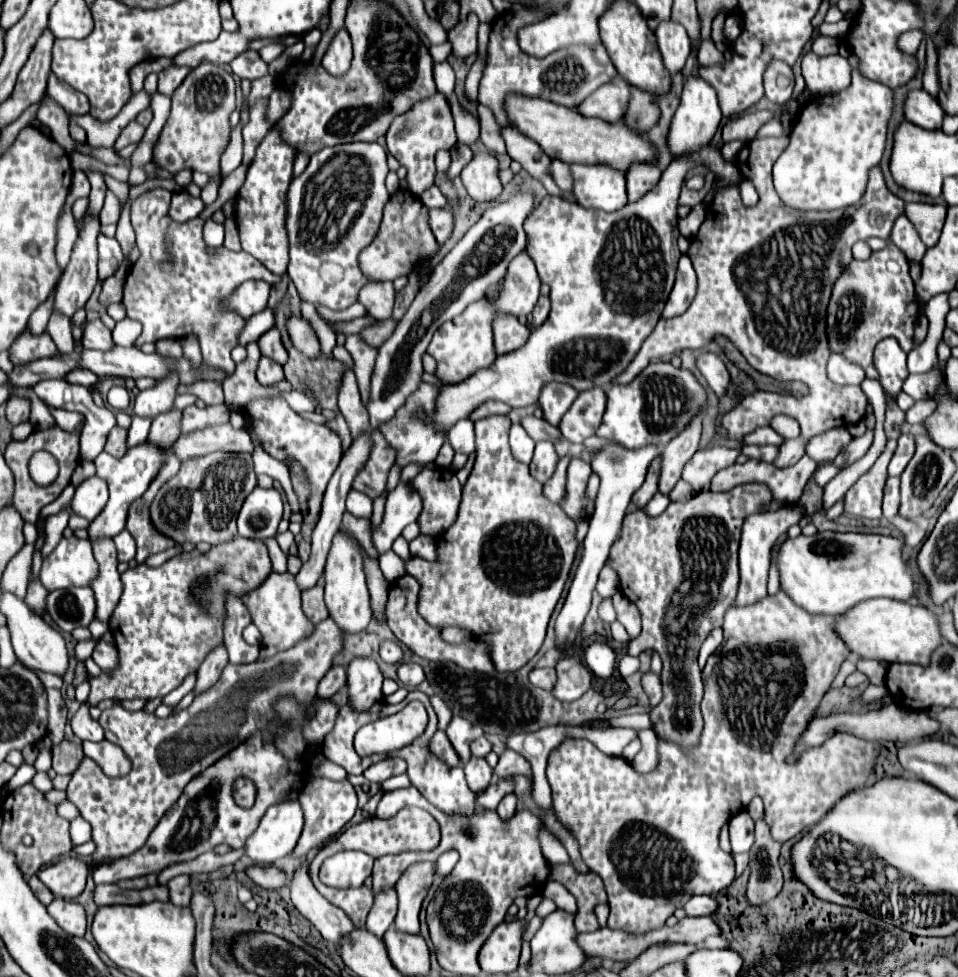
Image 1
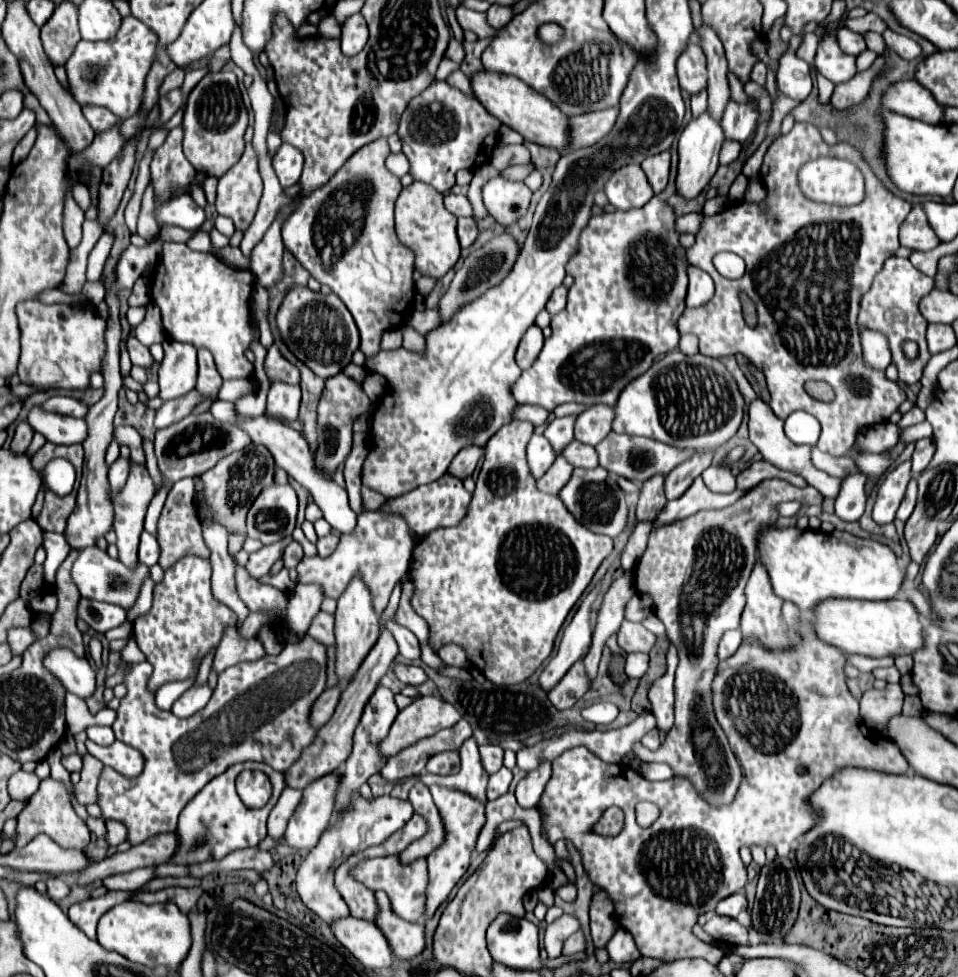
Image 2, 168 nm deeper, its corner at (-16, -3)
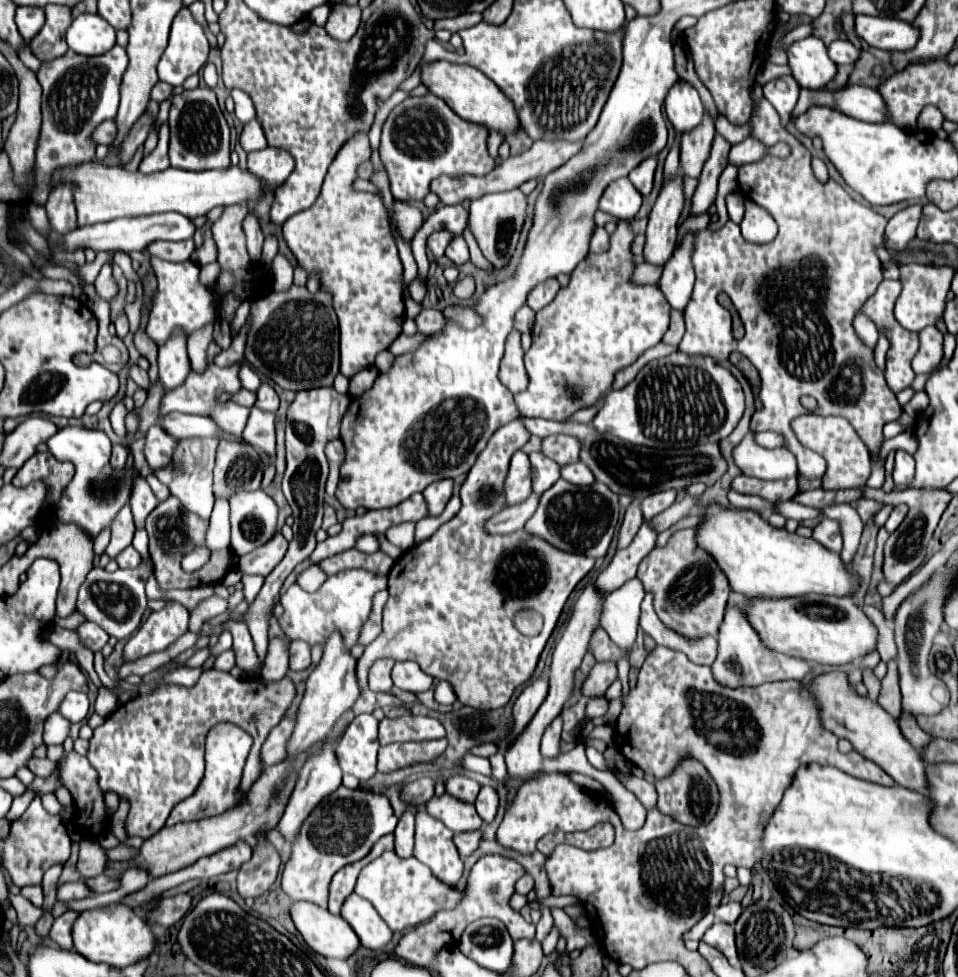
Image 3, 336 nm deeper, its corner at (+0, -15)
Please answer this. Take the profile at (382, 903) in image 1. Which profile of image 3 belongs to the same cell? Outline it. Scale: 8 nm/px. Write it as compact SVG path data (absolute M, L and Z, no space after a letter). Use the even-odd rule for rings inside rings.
M386 851L384 855L368 863L362 869L354 891L374 905L378 915L384 919L384 923L392 931L404 931L404 929L416 927L428 921L438 911L454 909L464 897L462 889L450 887L442 883L440 879L436 879L432 871L426 865L422 865L418 859L414 857L402 859L394 851Z

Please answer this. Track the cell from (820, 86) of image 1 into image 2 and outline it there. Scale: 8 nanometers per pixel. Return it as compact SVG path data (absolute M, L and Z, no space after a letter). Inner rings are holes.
M824 37L820 41L814 65L816 65L818 73L824 75L826 79L830 79L834 85L846 83L858 73L856 57L842 53L836 43L836 37Z

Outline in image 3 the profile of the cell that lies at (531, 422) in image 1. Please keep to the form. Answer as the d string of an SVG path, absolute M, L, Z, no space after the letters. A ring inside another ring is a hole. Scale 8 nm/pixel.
M576 461L570 463L568 467L562 467L562 479L574 483L574 485L592 485L596 479L592 477L592 471L588 469L586 463Z

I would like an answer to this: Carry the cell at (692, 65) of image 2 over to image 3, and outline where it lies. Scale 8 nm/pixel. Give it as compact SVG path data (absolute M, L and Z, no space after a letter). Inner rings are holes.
M678 81L666 97L666 117L676 133L690 133L702 123L704 107L698 91L690 83Z

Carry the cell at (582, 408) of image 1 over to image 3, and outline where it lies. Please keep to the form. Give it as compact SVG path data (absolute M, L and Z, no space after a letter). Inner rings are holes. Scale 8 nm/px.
M550 435L542 441L540 451L562 467L578 461L578 451L580 451L578 445L580 443L576 443L576 439L572 439L570 435Z

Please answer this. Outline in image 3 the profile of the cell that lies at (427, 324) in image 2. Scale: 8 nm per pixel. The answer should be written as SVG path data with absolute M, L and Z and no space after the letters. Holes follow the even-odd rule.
M422 309L420 315L416 317L418 323L418 331L426 333L426 335L436 335L444 329L444 315L438 309Z

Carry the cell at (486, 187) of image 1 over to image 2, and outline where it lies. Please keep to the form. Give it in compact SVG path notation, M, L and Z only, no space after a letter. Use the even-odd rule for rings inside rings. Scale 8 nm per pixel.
M502 175L492 177L482 187L482 199L488 213L502 225L518 221L526 213L530 197L532 191L524 183L510 181Z

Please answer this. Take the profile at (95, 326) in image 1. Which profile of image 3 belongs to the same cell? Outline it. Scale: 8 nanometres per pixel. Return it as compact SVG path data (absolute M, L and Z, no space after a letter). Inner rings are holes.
M138 365L130 367L130 377L138 383L138 387L142 387L142 389L148 391L148 387L150 387L150 379L148 379L148 373L146 373L144 369L140 369Z

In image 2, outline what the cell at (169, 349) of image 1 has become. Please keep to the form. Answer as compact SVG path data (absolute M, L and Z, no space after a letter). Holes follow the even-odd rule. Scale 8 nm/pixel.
M172 339L162 341L164 359L158 369L160 399L170 401L188 395L196 387L196 347Z

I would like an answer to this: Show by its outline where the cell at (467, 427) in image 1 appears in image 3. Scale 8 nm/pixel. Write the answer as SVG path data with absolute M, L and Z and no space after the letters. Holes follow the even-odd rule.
M442 479L440 483L432 483L424 489L424 499L426 499L426 505L428 505L428 515L430 517L438 517L448 499L452 497L452 479Z

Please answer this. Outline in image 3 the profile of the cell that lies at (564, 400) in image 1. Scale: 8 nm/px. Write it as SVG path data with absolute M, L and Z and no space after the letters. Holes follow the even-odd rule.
M540 451L530 453L530 463L532 463L532 489L536 495L542 495L548 487L560 479L560 467L552 463L552 459L540 455Z

